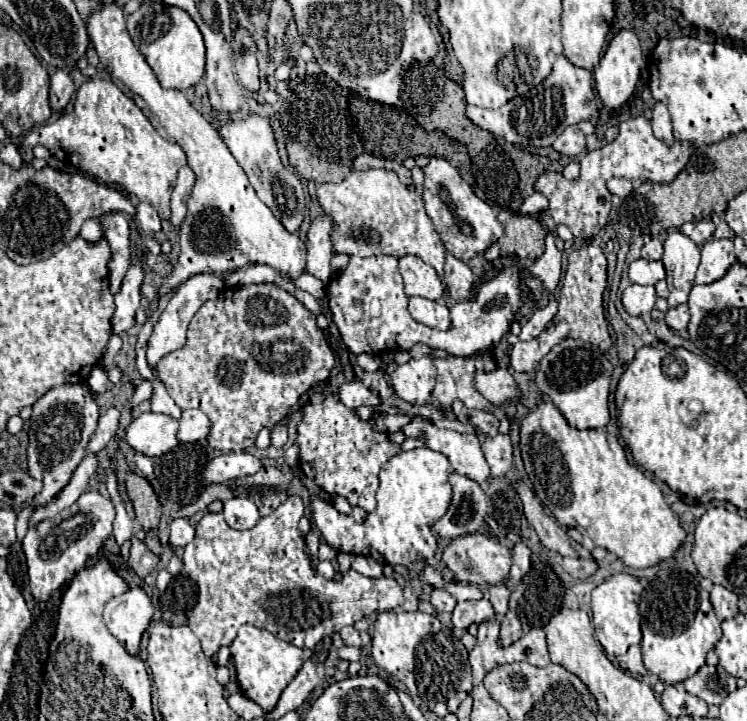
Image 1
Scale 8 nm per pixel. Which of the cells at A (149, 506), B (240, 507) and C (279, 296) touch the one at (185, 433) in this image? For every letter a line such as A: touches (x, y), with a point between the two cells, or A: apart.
A: apart
B: apart
C: touches (205, 414)

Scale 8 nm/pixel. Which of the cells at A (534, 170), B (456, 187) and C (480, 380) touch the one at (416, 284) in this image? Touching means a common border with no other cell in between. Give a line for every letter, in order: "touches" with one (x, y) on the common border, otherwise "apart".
A: apart
B: apart
C: apart

